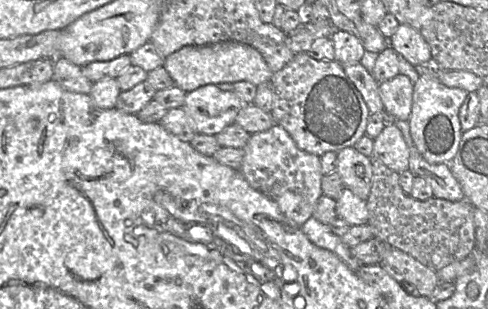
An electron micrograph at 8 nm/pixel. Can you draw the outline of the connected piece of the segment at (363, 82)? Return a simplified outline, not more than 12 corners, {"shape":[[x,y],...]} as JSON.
{"shape":[[360,63],[342,65],[370,114],[385,115],[379,84]]}

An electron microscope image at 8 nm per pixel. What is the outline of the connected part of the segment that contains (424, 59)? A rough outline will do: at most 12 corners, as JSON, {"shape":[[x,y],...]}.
{"shape":[[400,24],[388,43],[413,66],[433,63],[428,43]]}

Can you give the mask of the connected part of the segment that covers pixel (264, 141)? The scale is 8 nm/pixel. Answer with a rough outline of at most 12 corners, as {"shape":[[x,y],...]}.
{"shape":[[276,124],[239,170],[302,226],[323,194],[320,156]]}

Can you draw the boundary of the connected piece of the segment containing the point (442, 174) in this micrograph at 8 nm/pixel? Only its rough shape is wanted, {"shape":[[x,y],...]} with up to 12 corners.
{"shape":[[386,115],[409,150],[409,170],[426,180],[433,197],[465,199],[449,163],[429,163],[418,152],[408,120]]}

